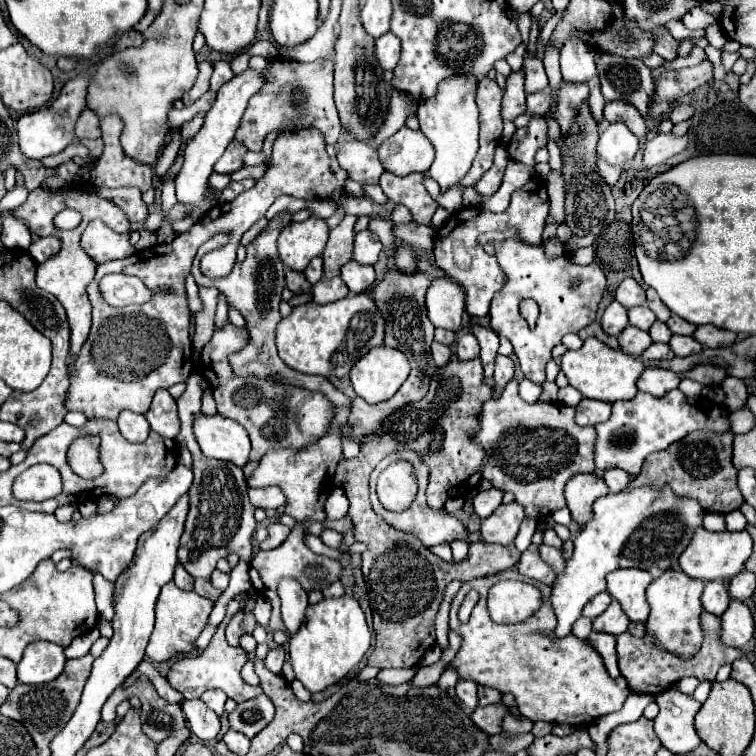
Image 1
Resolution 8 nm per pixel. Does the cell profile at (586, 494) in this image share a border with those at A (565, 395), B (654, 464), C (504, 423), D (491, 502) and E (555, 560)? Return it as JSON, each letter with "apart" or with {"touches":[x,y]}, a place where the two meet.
{"A":"apart","B":"apart","C":{"touches":[569,479]},"D":"apart","E":"apart"}

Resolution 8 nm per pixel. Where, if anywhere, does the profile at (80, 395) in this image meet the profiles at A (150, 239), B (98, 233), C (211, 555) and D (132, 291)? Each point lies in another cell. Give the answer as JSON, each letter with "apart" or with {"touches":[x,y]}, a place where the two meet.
{"A":{"touches":[148,247]},"B":{"touches":[117,259]},"C":{"touches":[190,375]},"D":{"touches":[129,304]}}

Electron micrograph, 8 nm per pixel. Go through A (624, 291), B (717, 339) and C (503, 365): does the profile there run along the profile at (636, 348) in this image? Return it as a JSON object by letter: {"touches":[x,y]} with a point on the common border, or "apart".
{"A":"apart","B":"apart","C":"apart"}

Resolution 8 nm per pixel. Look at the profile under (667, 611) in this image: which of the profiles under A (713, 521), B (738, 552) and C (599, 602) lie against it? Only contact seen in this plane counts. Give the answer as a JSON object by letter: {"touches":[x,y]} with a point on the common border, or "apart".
{"A":"apart","B":{"touches":[689,576]},"C":"apart"}

